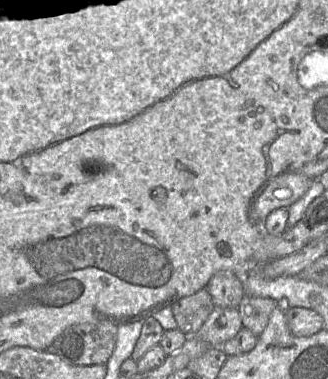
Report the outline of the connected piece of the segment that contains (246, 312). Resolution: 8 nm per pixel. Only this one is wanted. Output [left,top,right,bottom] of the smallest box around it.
[238,295,278,337]

